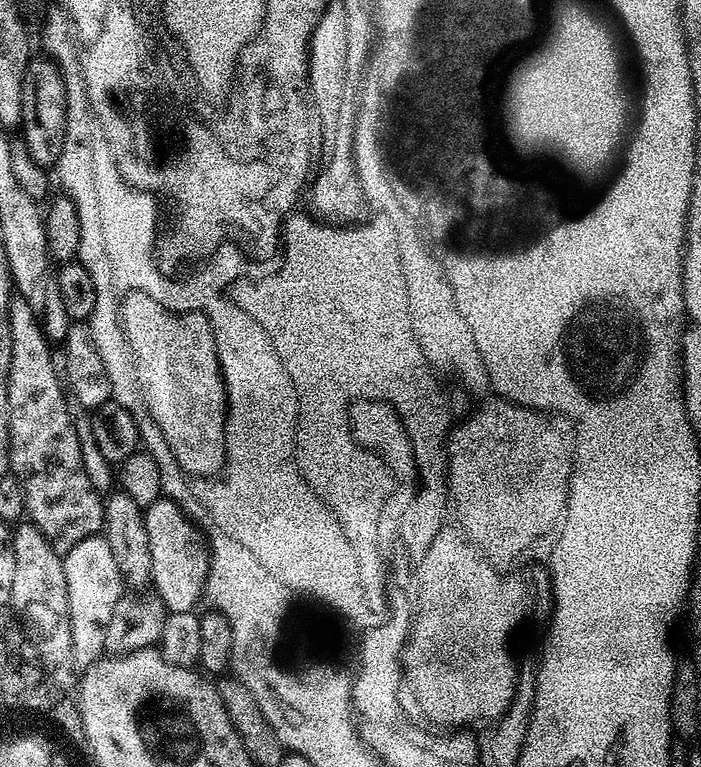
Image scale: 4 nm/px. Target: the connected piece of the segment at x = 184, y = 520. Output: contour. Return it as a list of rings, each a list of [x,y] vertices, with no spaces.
[[[155,500],[143,509],[146,538],[150,542],[151,587],[169,613],[191,612],[204,596],[210,568],[208,537],[202,529],[174,503],[173,500]]]

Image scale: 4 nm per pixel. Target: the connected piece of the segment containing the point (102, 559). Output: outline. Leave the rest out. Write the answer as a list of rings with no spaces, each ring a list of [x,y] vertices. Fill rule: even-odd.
[[[102,534],[82,538],[82,542],[63,553],[62,559],[66,574],[66,606],[70,614],[70,643],[76,640],[76,656],[80,656],[80,660],[94,663],[102,655],[106,626],[110,626],[110,614],[114,614],[114,606],[125,591],[126,580],[120,575],[118,562],[114,562],[110,542]]]

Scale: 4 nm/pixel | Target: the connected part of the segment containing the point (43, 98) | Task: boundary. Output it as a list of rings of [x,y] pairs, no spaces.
[[[50,58],[31,59],[22,82],[22,118],[20,136],[30,156],[45,169],[55,167],[65,142],[66,110],[65,82],[60,68]]]

